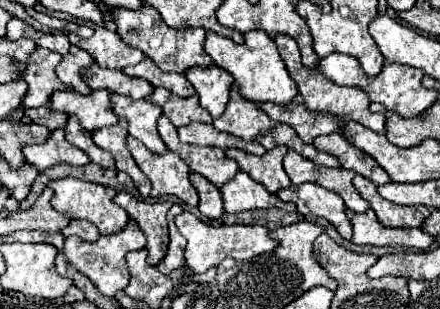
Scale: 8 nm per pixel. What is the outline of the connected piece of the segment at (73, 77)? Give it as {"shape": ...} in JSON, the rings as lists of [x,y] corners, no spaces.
{"shape":[[[72,46],[72,48],[70,48],[70,54],[66,54],[66,56],[62,58],[62,62],[58,64],[56,74],[58,74],[58,78],[60,78],[64,84],[70,84],[76,92],[80,92],[80,94],[92,94],[94,90],[82,80],[82,74],[80,74],[82,68],[92,66],[92,64],[96,64],[96,60],[94,60],[86,50]]]}

